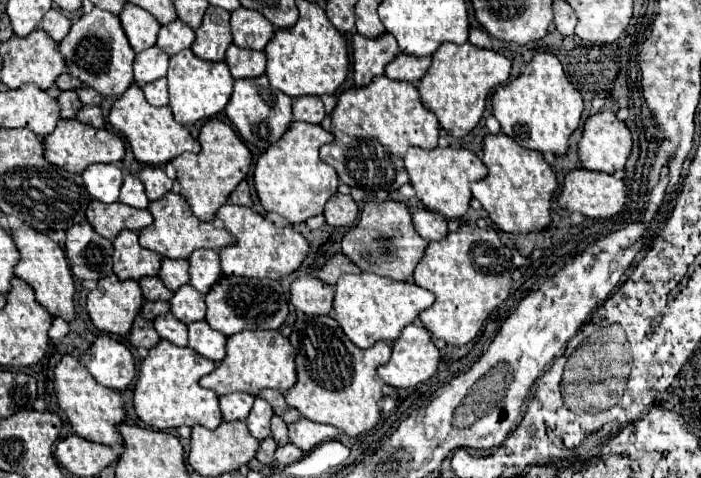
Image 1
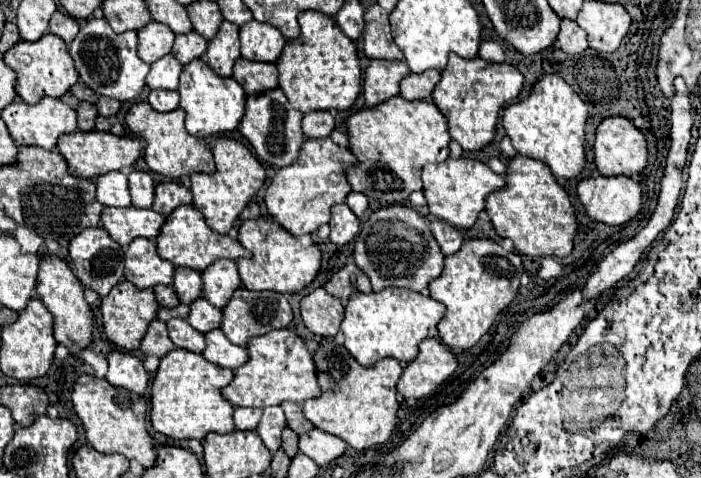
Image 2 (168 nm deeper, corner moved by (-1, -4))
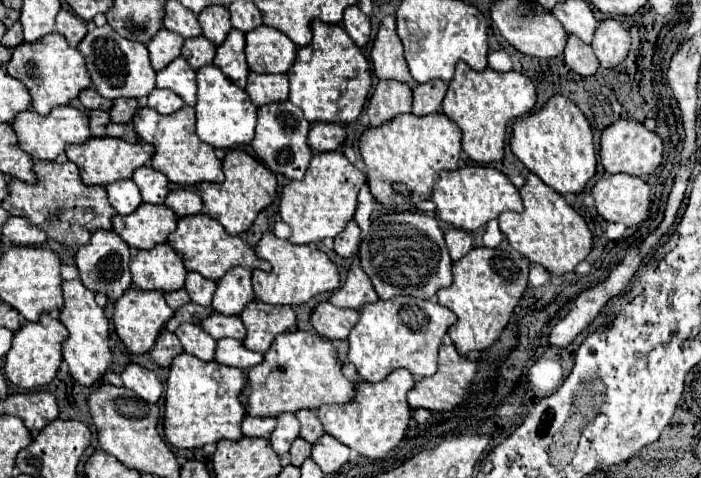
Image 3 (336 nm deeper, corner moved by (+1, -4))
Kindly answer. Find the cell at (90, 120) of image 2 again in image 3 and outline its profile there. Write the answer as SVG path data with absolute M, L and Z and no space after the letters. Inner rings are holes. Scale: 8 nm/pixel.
M101 109L91 111L89 121L91 121L91 133L93 133L93 137L105 137L105 135L107 135L107 133L105 133L105 127L107 127L107 123L111 121L107 111L101 111Z

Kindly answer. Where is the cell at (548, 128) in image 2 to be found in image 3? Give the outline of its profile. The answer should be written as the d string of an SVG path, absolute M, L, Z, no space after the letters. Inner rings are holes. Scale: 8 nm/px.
M561 95L551 97L549 103L535 115L515 121L511 151L531 173L535 173L545 185L553 187L559 195L581 193L597 171L591 125L579 107Z

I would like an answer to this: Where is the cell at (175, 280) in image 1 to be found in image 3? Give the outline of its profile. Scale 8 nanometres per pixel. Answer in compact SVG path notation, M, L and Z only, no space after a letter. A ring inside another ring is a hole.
M189 271L187 273L187 281L185 281L185 289L187 289L187 293L189 293L193 303L197 303L197 305L211 305L211 301L213 301L211 297L213 297L213 293L217 289L217 283L201 277L195 271Z

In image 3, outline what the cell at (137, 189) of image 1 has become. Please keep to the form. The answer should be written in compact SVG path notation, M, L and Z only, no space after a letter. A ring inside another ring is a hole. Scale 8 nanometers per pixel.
M149 165L139 167L133 173L133 181L145 203L163 203L169 195L169 179L161 171L153 171Z

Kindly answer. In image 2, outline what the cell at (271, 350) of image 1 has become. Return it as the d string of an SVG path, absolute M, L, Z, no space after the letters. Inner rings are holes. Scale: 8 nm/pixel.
M289 329L271 331L247 341L249 361L235 369L233 381L221 389L223 397L237 407L269 407L279 405L281 401L303 403L307 399L319 397L319 387L315 379L315 365L311 353L305 349L303 339Z

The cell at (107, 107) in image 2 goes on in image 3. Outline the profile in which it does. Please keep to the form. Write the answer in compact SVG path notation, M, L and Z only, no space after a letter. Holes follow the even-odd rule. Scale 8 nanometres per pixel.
M117 99L113 101L113 109L109 111L109 115L113 123L129 123L137 109L139 109L137 99Z

